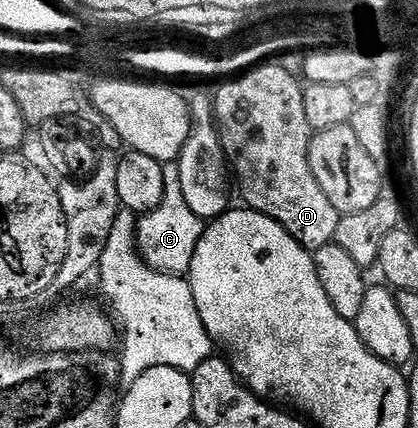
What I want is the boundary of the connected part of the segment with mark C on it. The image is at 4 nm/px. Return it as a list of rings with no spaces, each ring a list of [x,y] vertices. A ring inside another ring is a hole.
[[[175,162],[162,163],[163,198],[149,212],[136,217],[136,247],[142,259],[156,271],[188,273],[195,246],[203,234],[206,221],[183,199],[179,186],[179,166]]]

